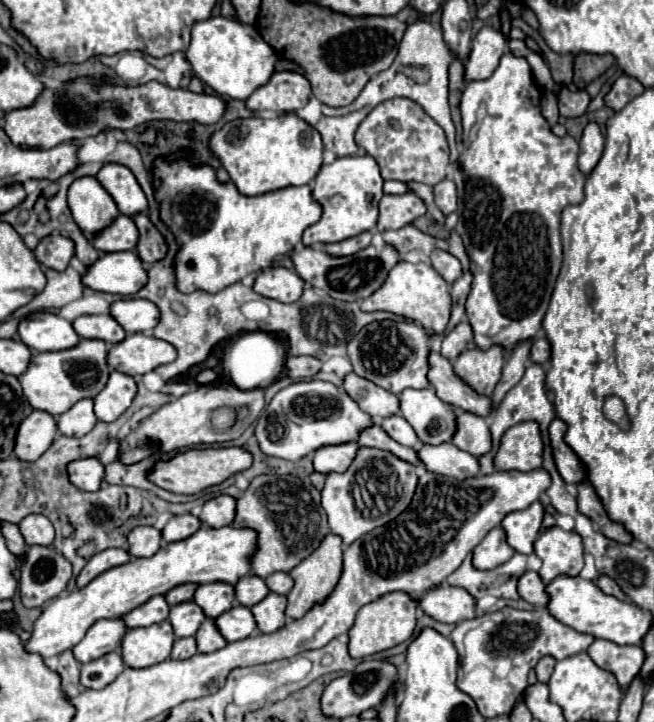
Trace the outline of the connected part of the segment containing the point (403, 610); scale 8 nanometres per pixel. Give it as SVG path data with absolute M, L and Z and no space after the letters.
M385 594L385 598L377 598L377 602L369 602L369 606L363 606L349 630L349 656L371 656L409 640L415 630L415 610L417 604L409 594Z

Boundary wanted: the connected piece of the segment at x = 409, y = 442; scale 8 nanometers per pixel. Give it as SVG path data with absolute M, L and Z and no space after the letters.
M403 416L385 418L383 424L381 424L381 428L383 428L395 442L399 442L399 444L403 444L403 446L411 446L411 448L419 446L419 438L417 438L415 430L407 424L407 420L405 420Z

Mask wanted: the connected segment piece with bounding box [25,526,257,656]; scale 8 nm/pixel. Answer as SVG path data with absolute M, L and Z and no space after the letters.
M201 526L193 536L185 540L163 544L151 558L131 558L127 564L115 566L99 574L85 588L63 594L57 600L53 600L35 620L31 638L25 642L25 648L41 656L57 656L79 644L95 620L121 618L133 608L147 602L151 596L165 594L177 584L185 582L235 584L241 576L251 572L249 554L255 550L255 546L257 534L249 528L237 530L233 526L223 526L215 530L209 526Z

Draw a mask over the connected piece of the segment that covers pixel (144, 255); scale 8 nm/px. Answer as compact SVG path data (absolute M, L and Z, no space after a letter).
M135 214L133 222L139 230L139 242L137 242L139 258L147 264L153 264L155 260L161 260L167 252L163 236L157 232L157 228L149 222L149 218L145 214Z

